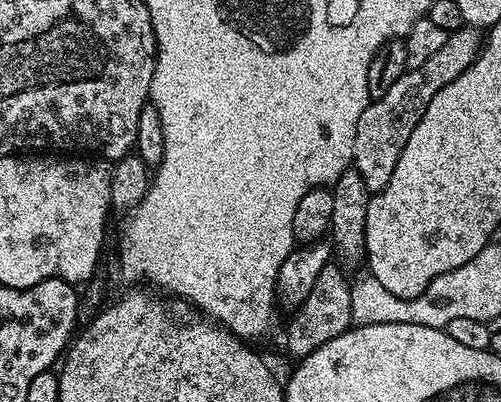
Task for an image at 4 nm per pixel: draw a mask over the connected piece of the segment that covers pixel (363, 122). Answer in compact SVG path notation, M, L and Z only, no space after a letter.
M464 28L462 30L452 30L447 35L445 44L425 64L413 66L403 73L401 80L385 92L385 96L374 99L367 103L365 112L361 112L361 120L357 120L357 140L353 144L353 156L355 161L353 168L365 180L365 188L372 192L378 192L389 184L389 179L393 177L393 168L397 168L397 160L401 160L401 152L405 144L409 144L409 136L413 136L413 128L425 116L425 108L429 108L429 100L445 88L473 60L478 56L481 49L481 34L475 28Z

